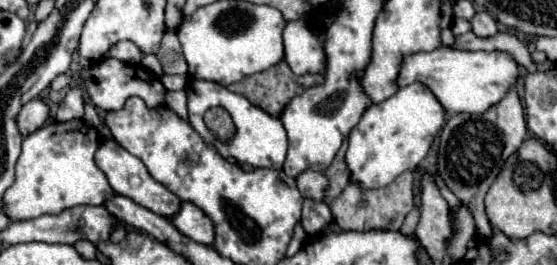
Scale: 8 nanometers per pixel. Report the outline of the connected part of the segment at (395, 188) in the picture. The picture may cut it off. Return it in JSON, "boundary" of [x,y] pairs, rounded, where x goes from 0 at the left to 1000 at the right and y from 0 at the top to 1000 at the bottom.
{"boundary":[[[722,653],[693,706],[675,713],[654,713],[646,691],[628,683],[618,721],[592,766],[592,796],[600,811],[600,834],[614,864],[718,864],[725,842],[725,819],[743,781],[743,653]]]}

